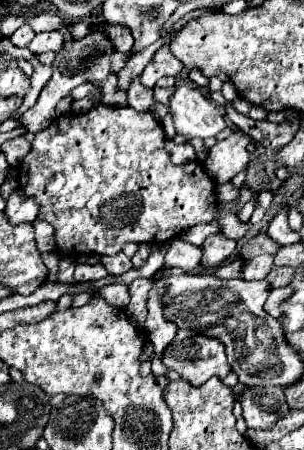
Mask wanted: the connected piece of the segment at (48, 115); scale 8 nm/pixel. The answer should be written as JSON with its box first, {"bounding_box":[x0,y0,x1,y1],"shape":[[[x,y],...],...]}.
{"bounding_box":[20,32,116,134],"shape":[[[94,32],[94,34],[86,36],[86,38],[76,40],[74,46],[72,46],[72,50],[60,50],[58,56],[56,56],[56,60],[54,60],[54,64],[52,64],[52,68],[54,68],[52,80],[50,80],[50,82],[44,86],[44,90],[40,92],[38,102],[36,102],[30,110],[26,110],[26,112],[20,116],[22,126],[24,126],[28,132],[32,132],[32,134],[36,134],[36,132],[48,128],[48,126],[56,120],[56,118],[54,118],[54,110],[56,110],[56,104],[58,104],[64,96],[68,96],[76,86],[80,86],[80,84],[84,84],[84,82],[88,82],[88,80],[102,82],[102,80],[110,74],[110,56],[112,56],[114,52],[116,52],[116,50],[114,50],[114,46],[110,44],[110,40],[106,40],[106,38],[104,38],[102,34],[98,34],[98,32]]]}

